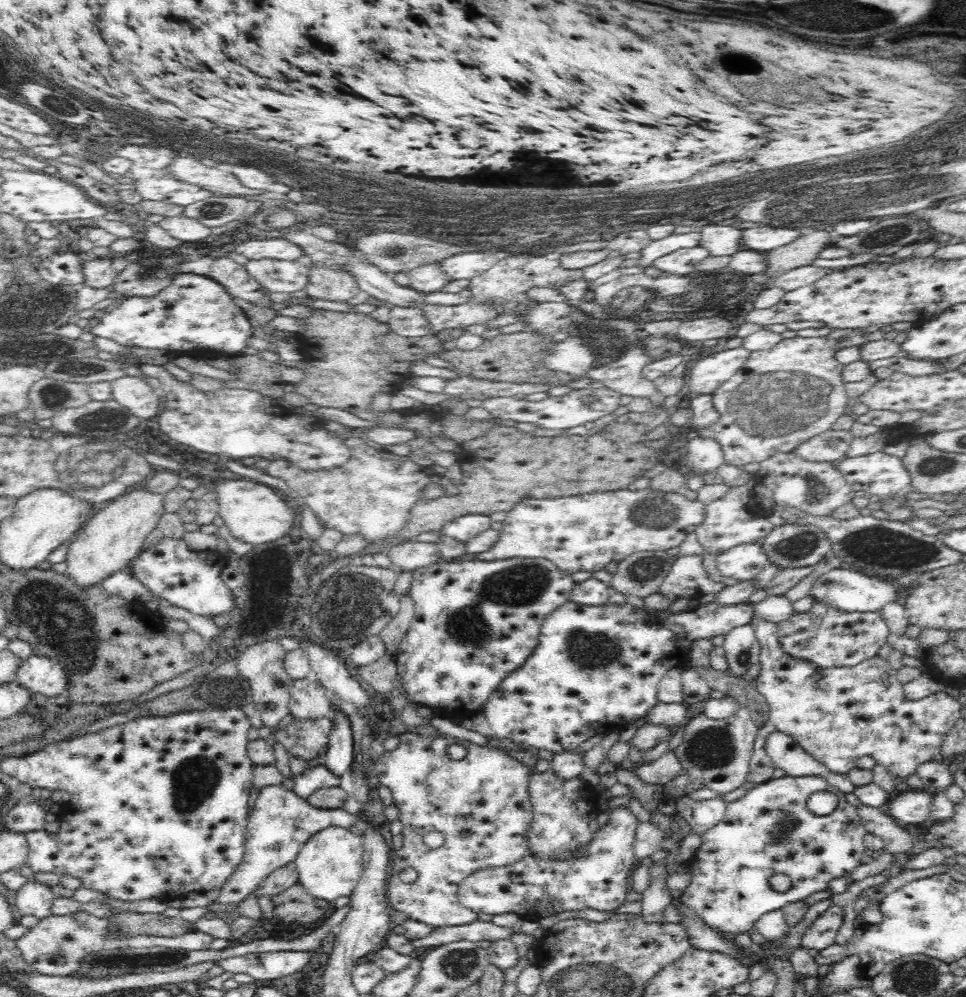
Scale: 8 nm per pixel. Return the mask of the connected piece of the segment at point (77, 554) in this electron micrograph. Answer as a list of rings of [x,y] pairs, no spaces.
[[[140,485],[110,501],[83,525],[83,530],[77,534],[76,539],[68,543],[69,549],[65,558],[67,569],[64,574],[68,575],[76,586],[90,588],[94,584],[101,584],[105,578],[112,576],[115,572],[126,570],[135,557],[143,551],[142,545],[145,539],[166,513],[163,498],[164,494],[152,494]]]

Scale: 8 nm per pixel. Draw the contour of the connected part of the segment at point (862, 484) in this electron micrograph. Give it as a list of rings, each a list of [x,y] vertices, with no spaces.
[[[871,452],[866,456],[856,456],[856,458],[842,460],[837,469],[840,470],[842,476],[846,478],[846,482],[856,494],[884,497],[880,502],[882,503],[882,510],[888,513],[890,521],[906,523],[908,522],[907,519],[914,515],[914,511],[902,508],[900,502],[894,501],[896,496],[902,497],[908,492],[915,492],[911,488],[909,472],[902,466],[902,462],[896,456],[888,456],[885,452]]]

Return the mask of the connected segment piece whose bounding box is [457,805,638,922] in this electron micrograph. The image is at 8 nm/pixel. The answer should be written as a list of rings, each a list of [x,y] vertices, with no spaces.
[[[625,805],[608,812],[608,822],[593,834],[594,840],[590,840],[588,848],[574,852],[572,860],[538,858],[527,854],[509,866],[482,868],[458,884],[460,904],[477,913],[492,916],[514,913],[517,920],[532,922],[570,910],[594,908],[610,912],[620,908],[631,889],[631,874],[637,861],[633,845],[638,820]]]

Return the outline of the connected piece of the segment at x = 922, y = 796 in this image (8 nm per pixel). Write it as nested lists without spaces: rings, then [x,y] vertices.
[[[919,786],[911,792],[898,793],[895,798],[887,802],[885,811],[899,824],[922,824],[930,818],[930,806],[933,799]]]

